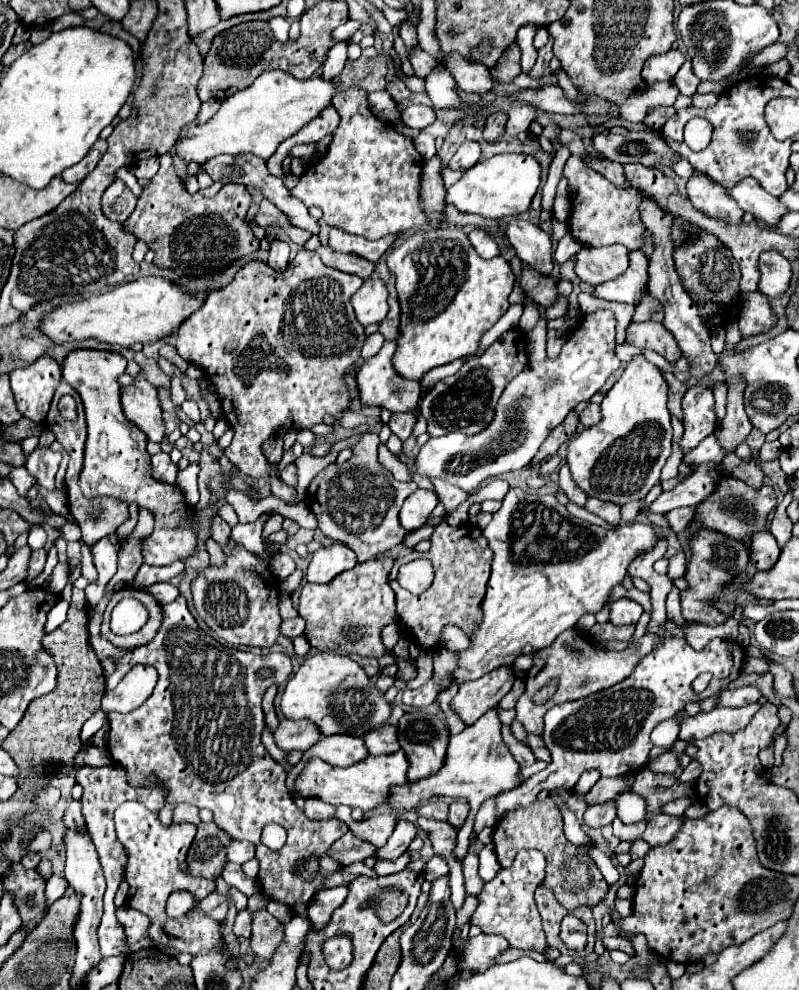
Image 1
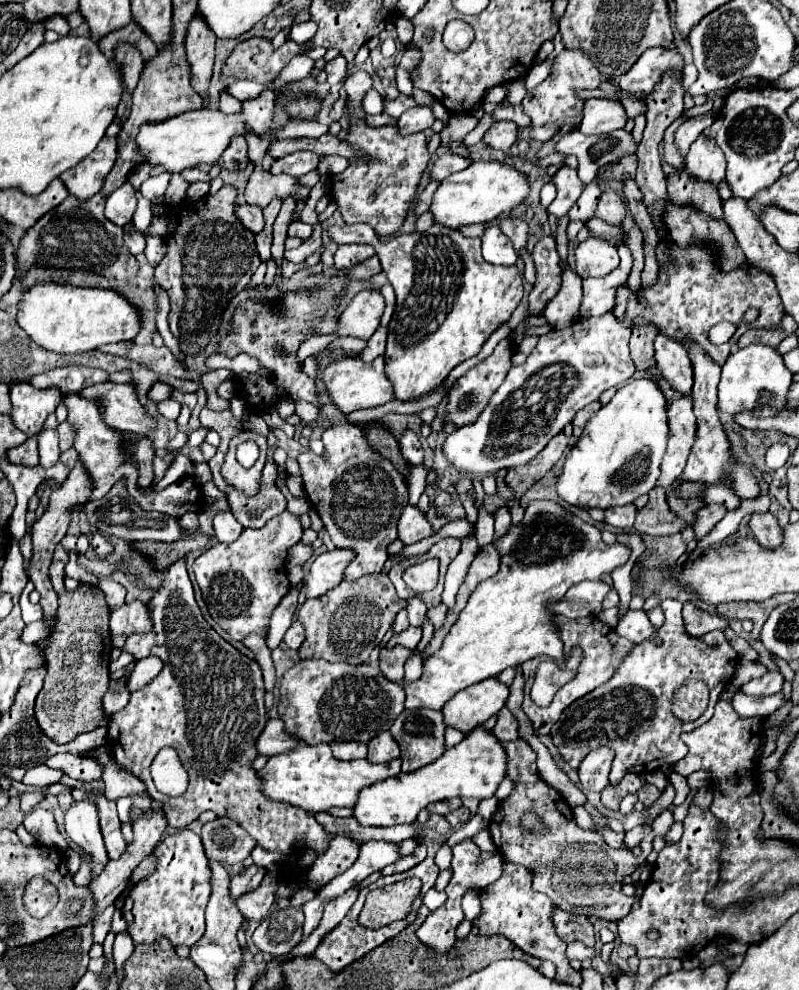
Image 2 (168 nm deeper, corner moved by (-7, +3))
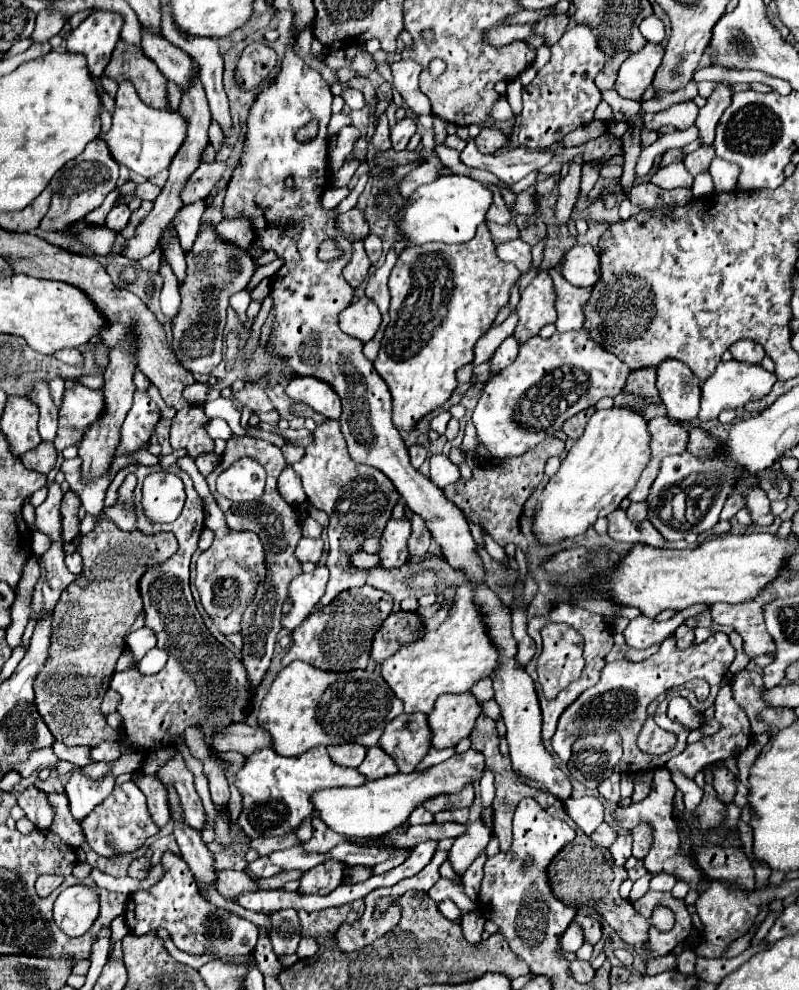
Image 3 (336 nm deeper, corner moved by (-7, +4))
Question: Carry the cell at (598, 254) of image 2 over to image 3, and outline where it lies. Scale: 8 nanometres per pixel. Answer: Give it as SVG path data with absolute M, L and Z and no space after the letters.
M575 245L565 253L563 277L577 287L591 287L599 279L599 251L593 245Z

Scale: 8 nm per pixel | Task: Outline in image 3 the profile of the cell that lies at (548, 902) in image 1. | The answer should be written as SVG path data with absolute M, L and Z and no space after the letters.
M575 915L573 923L577 923L583 929L583 935L585 935L587 943L595 945L601 939L601 925L599 925L599 921L595 921L591 917L585 917L585 915Z

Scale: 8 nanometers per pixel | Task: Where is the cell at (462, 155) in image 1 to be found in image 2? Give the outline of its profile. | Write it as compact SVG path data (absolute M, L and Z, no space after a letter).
M441 154L441 156L435 160L433 168L431 168L429 180L431 180L431 182L441 182L441 180L445 180L447 176L451 176L453 172L465 170L469 164L471 164L471 160L467 160L467 158L461 158L461 156L455 156L455 154Z

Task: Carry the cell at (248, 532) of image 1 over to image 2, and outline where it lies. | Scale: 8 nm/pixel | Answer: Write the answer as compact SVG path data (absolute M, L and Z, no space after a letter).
M229 510L215 514L213 528L215 528L215 536L213 538L217 542L233 542L243 530L243 526L235 520L235 516L231 516Z

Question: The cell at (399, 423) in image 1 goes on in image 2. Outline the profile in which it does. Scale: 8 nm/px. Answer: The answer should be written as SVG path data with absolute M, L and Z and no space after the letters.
M407 430L407 432L399 438L399 444L401 444L401 452L403 452L403 456L405 456L411 464L417 464L417 466L423 464L425 452L423 452L423 446L421 446L419 436L417 436L415 432Z

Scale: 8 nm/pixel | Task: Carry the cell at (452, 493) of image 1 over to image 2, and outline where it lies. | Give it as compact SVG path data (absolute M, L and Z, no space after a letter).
M383 356L375 358L369 364L363 362L361 358L343 358L337 362L331 362L325 370L321 370L321 380L325 382L331 402L343 414L349 414L349 412L355 412L361 408L381 406L395 398L391 392L391 382L387 380L387 376L383 376Z

